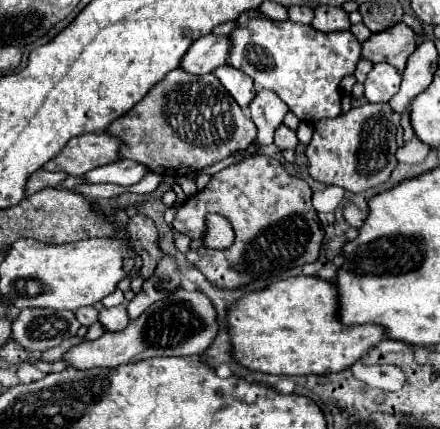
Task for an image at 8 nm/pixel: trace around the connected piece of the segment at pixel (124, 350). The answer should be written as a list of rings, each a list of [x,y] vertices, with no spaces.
[[[182,287],[176,289],[168,299],[156,301],[148,307],[138,319],[130,321],[122,331],[106,331],[102,337],[94,341],[82,341],[70,347],[62,361],[74,369],[92,369],[92,367],[110,367],[116,369],[118,365],[144,361],[150,357],[194,357],[202,355],[206,347],[216,337],[218,323],[216,311],[208,297],[200,291],[184,291]]]

